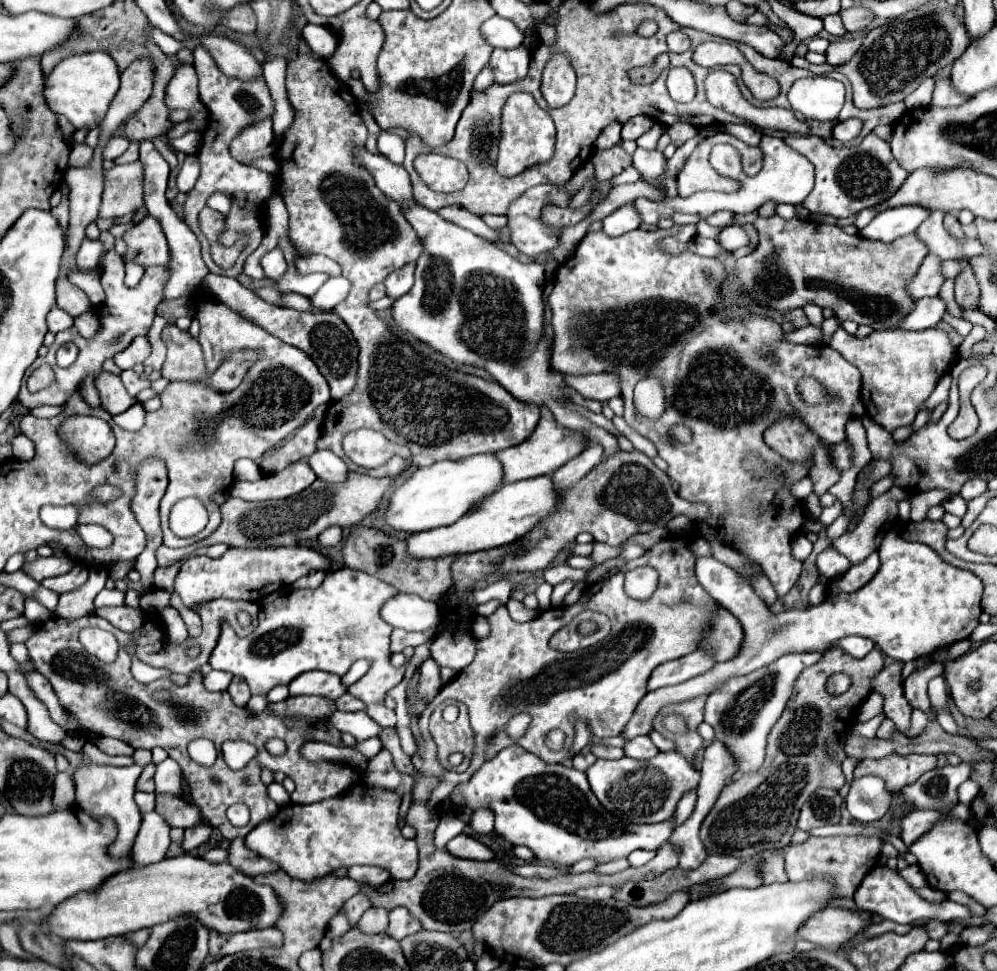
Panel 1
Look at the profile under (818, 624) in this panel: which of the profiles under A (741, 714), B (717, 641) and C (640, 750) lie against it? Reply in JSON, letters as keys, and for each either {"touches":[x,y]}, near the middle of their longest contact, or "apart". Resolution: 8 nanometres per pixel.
{"A":{"touches":[765,666]},"B":{"touches":[743,632]},"C":{"touches":[637,736]}}

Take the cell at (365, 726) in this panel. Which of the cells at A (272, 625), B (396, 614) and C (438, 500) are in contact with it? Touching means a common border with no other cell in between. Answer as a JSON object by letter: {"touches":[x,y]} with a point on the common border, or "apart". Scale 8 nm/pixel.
{"A":{"touches":[373,719]},"B":"apart","C":"apart"}

